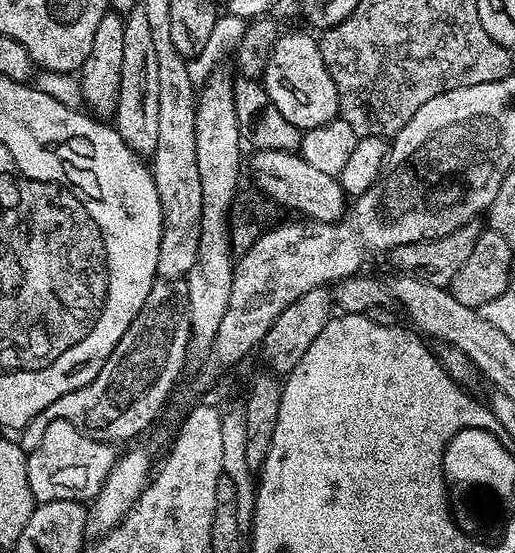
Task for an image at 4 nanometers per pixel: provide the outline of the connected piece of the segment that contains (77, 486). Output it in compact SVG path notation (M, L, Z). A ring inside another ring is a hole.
M68 421L49 423L49 427L45 427L45 435L41 435L41 443L27 453L29 487L36 502L90 502L101 491L109 471L113 471L117 460L115 449L114 444L93 439Z

